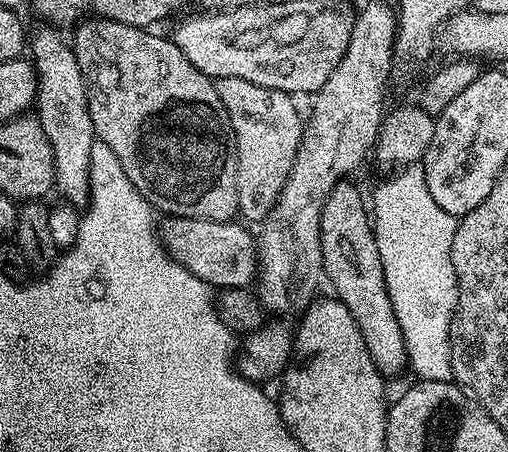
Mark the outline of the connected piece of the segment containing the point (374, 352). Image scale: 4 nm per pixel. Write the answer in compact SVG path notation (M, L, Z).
M344 180L337 183L333 192L329 192L329 200L325 200L325 208L321 208L321 256L323 257L323 273L326 281L331 281L334 297L353 312L353 320L357 320L357 328L361 328L361 336L365 336L365 348L369 348L369 356L373 356L373 364L380 374L390 376L407 366L407 350L403 347L401 324L397 324L397 316L389 298L381 252L377 248L375 228L369 206L363 203L363 194L351 183Z

